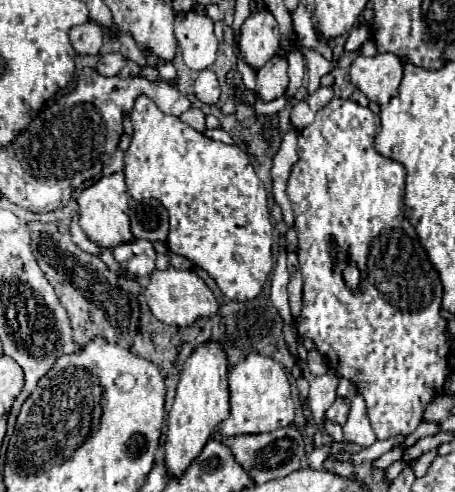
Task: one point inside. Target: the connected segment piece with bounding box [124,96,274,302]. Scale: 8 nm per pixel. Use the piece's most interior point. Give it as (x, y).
(219, 220)

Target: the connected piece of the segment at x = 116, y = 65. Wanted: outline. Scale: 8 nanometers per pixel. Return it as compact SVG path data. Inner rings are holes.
M112 52L112 54L102 56L102 62L98 62L96 70L102 76L116 76L124 66L126 66L126 58L122 54L118 54L118 52Z

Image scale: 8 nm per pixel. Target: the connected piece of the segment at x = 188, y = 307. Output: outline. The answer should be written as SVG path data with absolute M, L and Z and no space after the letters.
M168 266L166 270L154 270L144 296L150 312L168 326L190 326L198 318L212 318L218 312L218 302L206 282L192 270L176 270Z

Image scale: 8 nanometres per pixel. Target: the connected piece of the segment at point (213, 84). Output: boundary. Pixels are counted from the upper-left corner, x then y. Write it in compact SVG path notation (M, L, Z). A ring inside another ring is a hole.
M202 70L194 82L194 94L202 104L216 104L220 98L220 86L212 70Z

